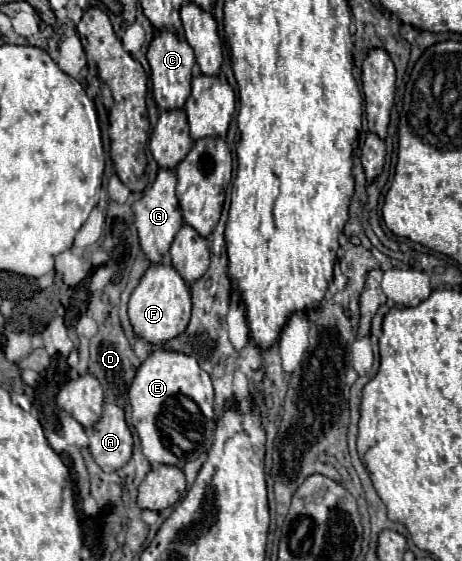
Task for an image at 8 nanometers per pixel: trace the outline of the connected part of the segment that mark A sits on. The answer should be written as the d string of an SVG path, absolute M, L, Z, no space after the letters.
M104 404L102 418L92 428L86 428L86 434L90 438L90 454L102 470L120 470L132 458L134 438L124 420L124 410L116 404Z

